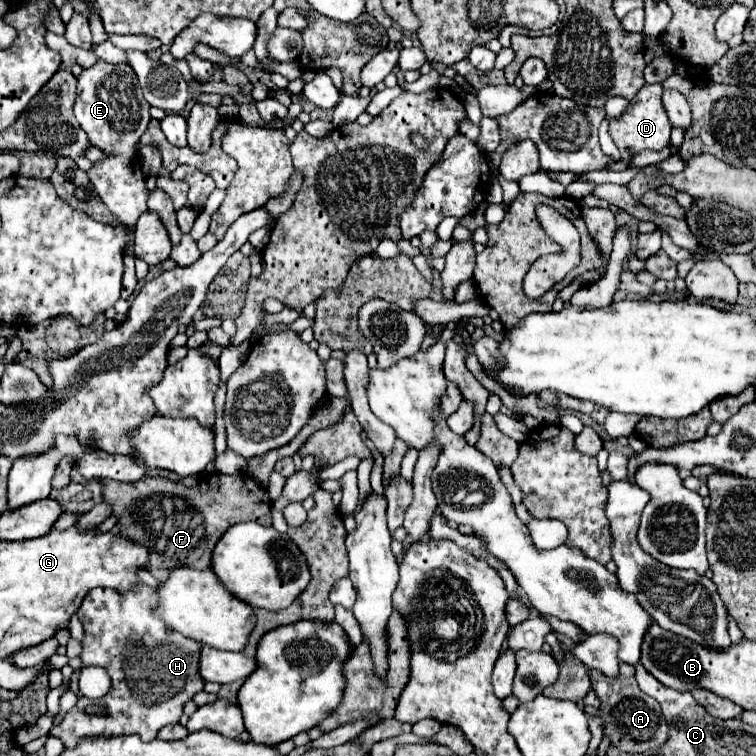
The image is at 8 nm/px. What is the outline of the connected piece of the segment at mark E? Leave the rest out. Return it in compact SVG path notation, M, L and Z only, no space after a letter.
M102 59L96 65L82 69L78 77L78 97L74 103L74 115L80 127L86 131L90 143L106 153L110 159L94 163L88 171L98 195L108 209L128 227L134 227L138 217L146 211L148 189L142 175L142 165L136 151L136 141L144 135L150 121L150 105L140 93L136 73L126 63L106 63Z

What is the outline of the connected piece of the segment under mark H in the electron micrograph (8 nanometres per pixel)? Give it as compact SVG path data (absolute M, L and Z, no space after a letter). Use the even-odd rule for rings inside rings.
M136 583L134 589L128 591L96 587L84 597L78 609L78 617L84 625L80 661L82 667L104 667L112 679L112 687L102 699L78 697L78 703L64 715L60 725L52 727L50 735L60 737L66 747L76 745L80 737L100 735L136 733L142 741L154 741L164 725L180 721L184 703L204 687L198 675L200 643L168 629L164 621L152 615L154 605L156 593L144 583ZM94 703L106 707L106 713L84 713L84 709Z

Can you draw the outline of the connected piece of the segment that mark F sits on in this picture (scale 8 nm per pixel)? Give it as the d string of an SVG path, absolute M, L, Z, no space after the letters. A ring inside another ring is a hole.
M216 473L196 487L186 487L180 481L164 477L144 477L136 483L118 483L108 479L96 481L102 483L102 501L112 507L120 535L148 549L150 555L146 569L158 581L166 581L168 573L176 567L210 569L216 541L236 523L256 521L266 527L272 525L268 491L248 475Z

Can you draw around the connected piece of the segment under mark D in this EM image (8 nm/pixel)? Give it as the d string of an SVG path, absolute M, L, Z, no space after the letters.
M644 85L638 95L630 101L626 111L620 117L610 119L608 133L612 135L614 143L620 149L622 161L630 161L630 157L642 149L654 149L660 151L666 145L670 145L670 123L666 117L666 109L662 105L662 85Z

